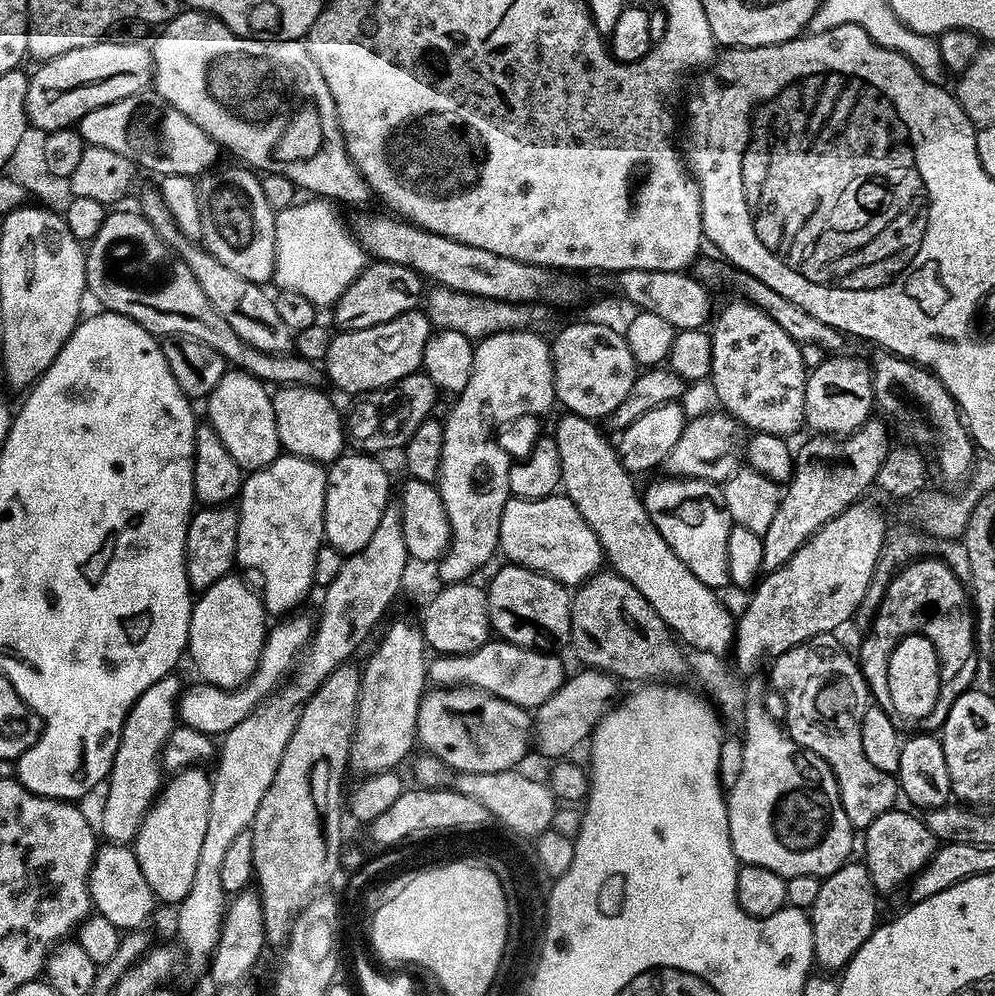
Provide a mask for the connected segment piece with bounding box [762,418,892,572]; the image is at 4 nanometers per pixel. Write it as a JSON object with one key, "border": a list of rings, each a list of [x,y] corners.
{"border":[[[870,418],[858,431],[851,435],[836,438],[812,438],[816,440],[806,441],[794,456],[792,476],[788,480],[784,493],[781,495],[778,507],[776,507],[773,521],[762,533],[763,538],[763,566],[765,571],[780,568],[794,553],[799,550],[806,541],[810,540],[826,522],[842,513],[855,503],[868,486],[875,483],[878,470],[891,451],[890,430],[887,423],[880,418]]]}

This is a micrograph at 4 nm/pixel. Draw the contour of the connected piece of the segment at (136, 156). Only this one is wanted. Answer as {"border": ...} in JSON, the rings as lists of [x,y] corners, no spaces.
{"border":[[[152,90],[90,110],[90,114],[78,122],[78,131],[85,145],[114,150],[114,154],[135,161],[141,169],[156,172],[157,177],[182,174],[199,178],[215,169],[216,159],[222,156],[220,145],[206,134],[206,130],[202,130],[202,126],[190,122],[182,110],[174,110],[165,104],[163,98]]]}

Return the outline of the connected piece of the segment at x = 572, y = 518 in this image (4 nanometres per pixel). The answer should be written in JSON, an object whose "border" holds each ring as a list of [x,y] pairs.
{"border":[[[553,494],[546,498],[538,498],[537,500],[518,500],[510,498],[506,502],[506,506],[502,510],[502,518],[500,519],[500,546],[499,551],[504,552],[505,561],[513,564],[519,564],[522,568],[529,568],[535,572],[541,572],[544,576],[550,577],[552,580],[558,580],[565,586],[579,586],[588,579],[589,576],[595,576],[602,564],[602,553],[600,551],[600,543],[594,534],[594,530],[582,518],[582,514],[578,514],[578,510],[574,506],[574,502],[570,502],[568,497],[563,494]]]}

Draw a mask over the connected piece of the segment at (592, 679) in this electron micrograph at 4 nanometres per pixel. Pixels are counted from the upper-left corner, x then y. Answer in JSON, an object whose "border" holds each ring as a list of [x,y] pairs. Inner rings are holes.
{"border":[[[581,669],[580,673],[569,675],[559,690],[550,694],[546,702],[534,709],[534,748],[551,758],[567,757],[583,739],[591,735],[597,721],[617,699],[617,679],[611,673],[599,669]]]}

